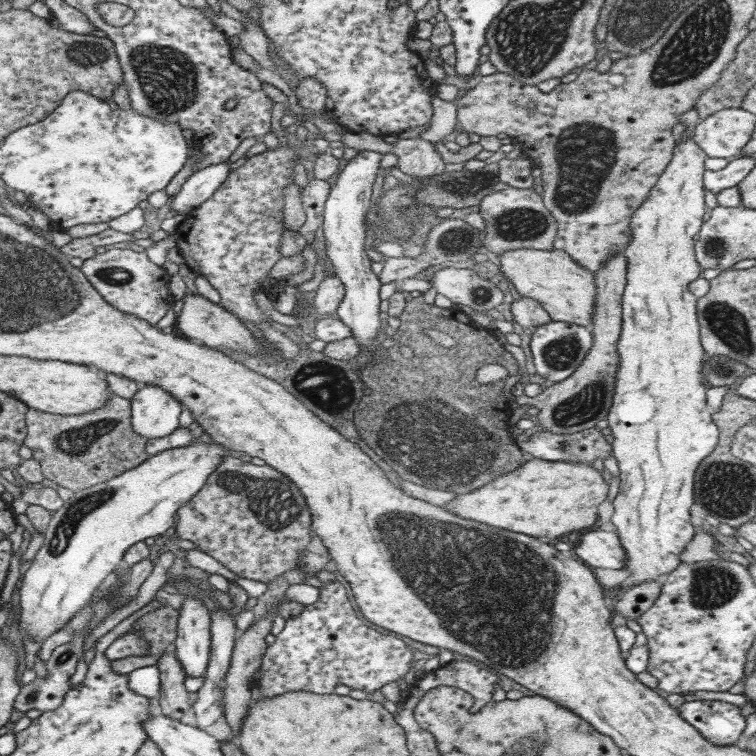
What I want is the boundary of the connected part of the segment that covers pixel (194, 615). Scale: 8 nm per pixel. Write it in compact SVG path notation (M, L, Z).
M186 596L179 609L177 637L174 642L176 657L184 667L186 677L198 677L204 675L208 668L211 649L211 618L208 608L194 596Z

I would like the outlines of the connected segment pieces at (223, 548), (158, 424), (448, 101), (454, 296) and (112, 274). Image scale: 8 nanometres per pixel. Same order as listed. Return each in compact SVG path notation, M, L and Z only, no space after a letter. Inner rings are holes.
M237 455L224 456L222 458L222 465L219 465L219 468L211 474L204 487L194 496L194 499L184 504L178 510L177 515L178 519L174 522L174 527L176 527L176 535L178 535L178 538L192 541L198 547L196 550L206 552L206 554L209 554L212 558L215 558L218 562L226 566L228 570L234 572L234 574L238 574L242 578L264 582L266 584L274 580L277 576L282 576L287 570L296 569L298 567L298 555L300 555L300 552L306 550L307 545L312 542L310 537L311 513L307 507L305 497L301 494L298 486L280 472L277 472L276 469L272 469L266 465L256 466L256 464L243 462Z
M140 385L140 389L136 391L136 395L131 400L131 423L132 428L142 438L157 439L158 437L168 436L180 426L178 417L182 414L182 403L170 395L164 387L160 385Z
M440 93L432 98L432 106L431 129L418 138L436 143L450 135L456 128L457 106L453 104L452 98L443 97Z
M440 266L426 272L429 273L433 275L432 286L456 306L470 306L484 313L504 302L504 292L490 279L479 277L476 269L457 270L451 266Z
M112 248L104 253L85 257L84 264L79 269L108 304L112 304L120 312L138 316L152 326L160 322L175 304L176 300L168 291L171 276L164 268L151 262L144 251Z

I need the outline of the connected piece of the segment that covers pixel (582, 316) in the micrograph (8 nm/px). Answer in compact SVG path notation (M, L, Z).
M524 248L500 254L505 278L514 284L522 297L538 301L552 321L574 323L592 330L596 304L596 277L579 266L567 252Z

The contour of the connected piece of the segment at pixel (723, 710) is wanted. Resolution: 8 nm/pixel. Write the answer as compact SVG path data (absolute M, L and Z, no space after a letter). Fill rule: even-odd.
M720 700L686 701L678 708L682 718L715 746L736 745L746 727L741 708Z

